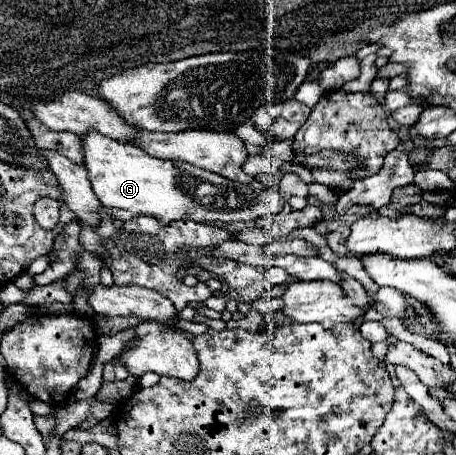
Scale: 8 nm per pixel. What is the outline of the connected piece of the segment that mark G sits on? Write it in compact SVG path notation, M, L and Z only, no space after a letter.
M89 131L89 135L83 137L83 151L91 187L107 215L113 219L127 221L139 215L149 215L163 223L177 219L191 219L197 223L235 223L253 221L263 215L279 215L285 207L285 199L277 187L255 191L251 185L233 183L213 171L193 167L185 161L153 157L133 143L119 143L99 131Z

